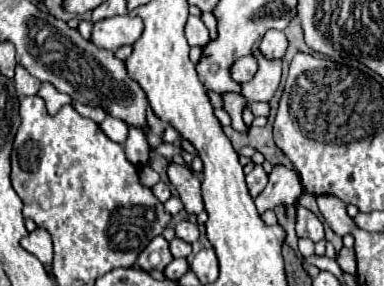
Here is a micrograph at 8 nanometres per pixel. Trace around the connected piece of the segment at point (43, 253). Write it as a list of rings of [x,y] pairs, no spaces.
[[[35,229],[27,237],[23,237],[21,247],[27,249],[31,255],[35,255],[43,265],[49,265],[53,261],[51,235],[45,229]]]

